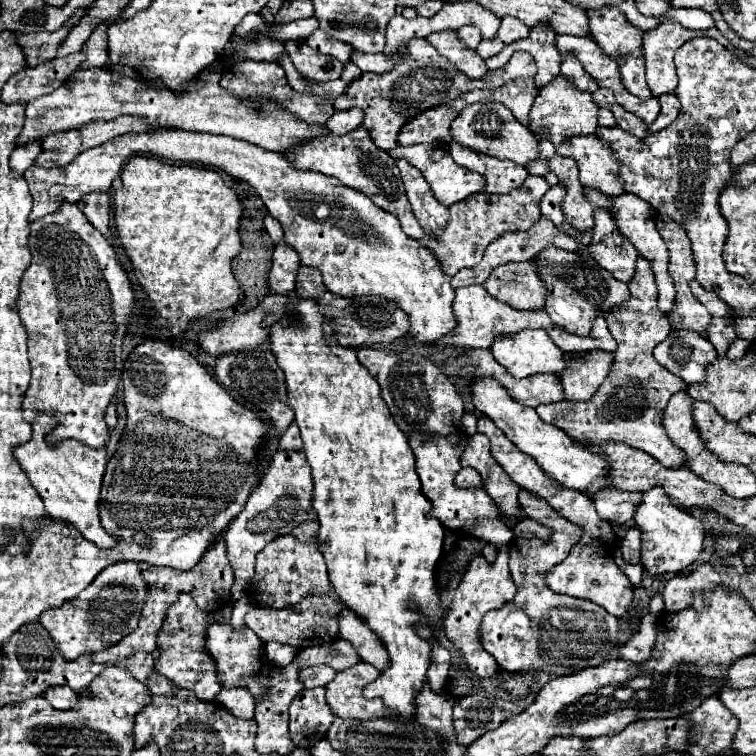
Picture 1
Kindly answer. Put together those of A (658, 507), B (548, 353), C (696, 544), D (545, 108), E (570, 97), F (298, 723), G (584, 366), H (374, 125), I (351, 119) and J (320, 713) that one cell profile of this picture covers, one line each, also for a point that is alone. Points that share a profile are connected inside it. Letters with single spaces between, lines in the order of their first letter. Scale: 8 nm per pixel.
A C
B
D E
F J
G
H
I

